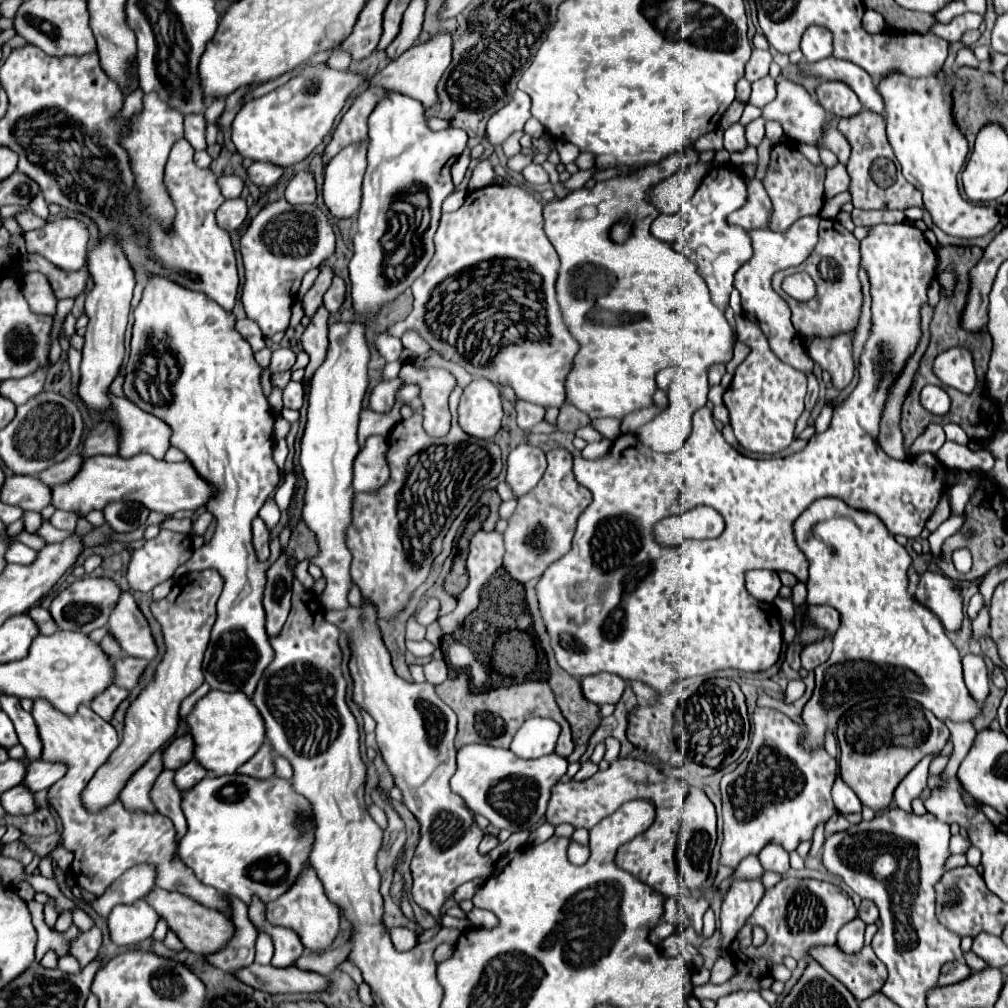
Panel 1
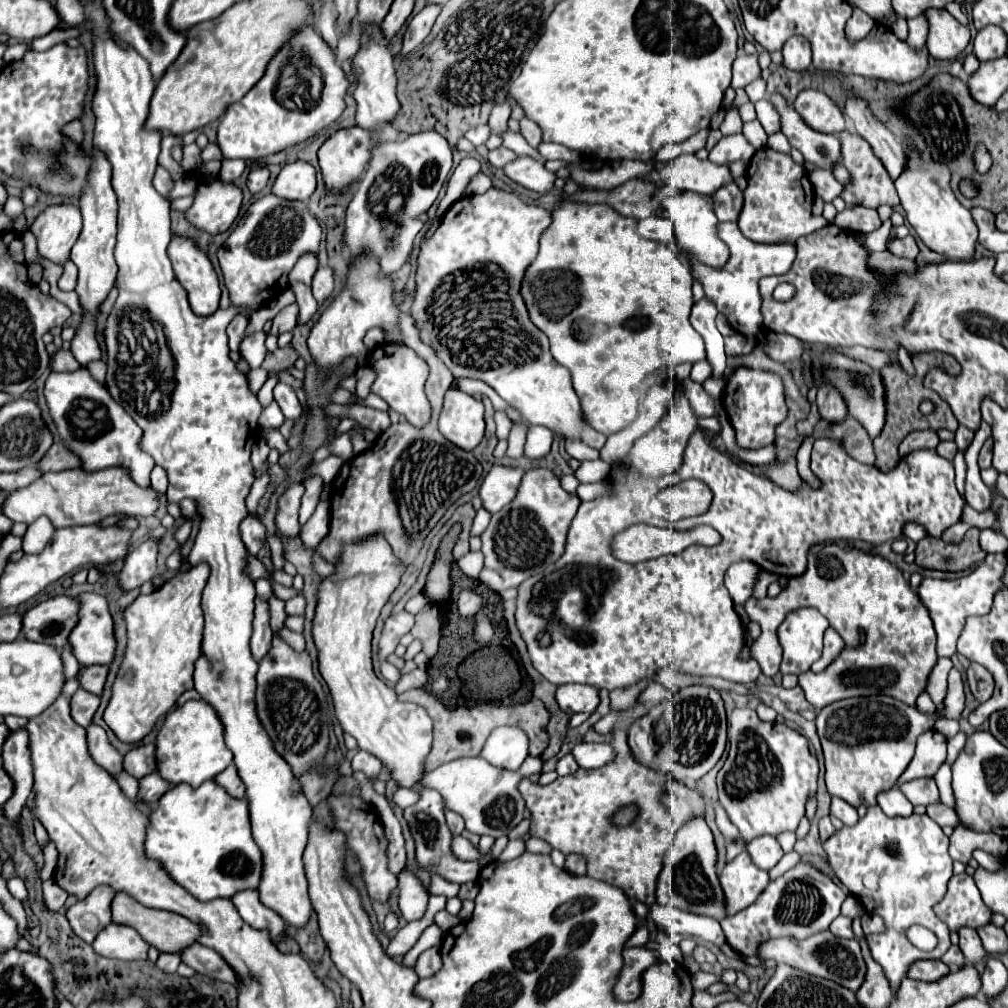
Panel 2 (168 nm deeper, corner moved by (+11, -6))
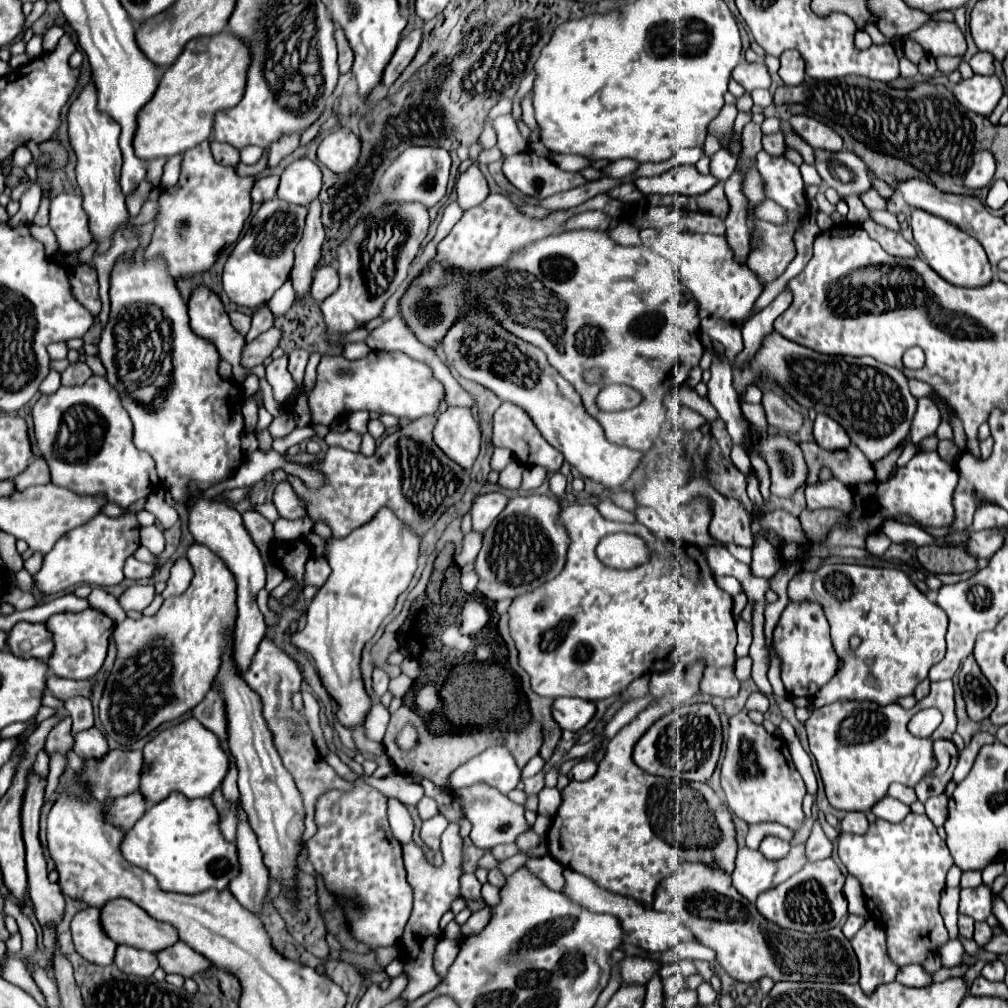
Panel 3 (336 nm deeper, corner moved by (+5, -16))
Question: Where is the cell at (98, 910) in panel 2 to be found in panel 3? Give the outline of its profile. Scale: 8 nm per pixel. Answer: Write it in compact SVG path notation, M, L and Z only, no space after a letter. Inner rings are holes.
M85 908L71 920L75 950L91 964L113 964L117 944L103 932L99 924L99 908Z

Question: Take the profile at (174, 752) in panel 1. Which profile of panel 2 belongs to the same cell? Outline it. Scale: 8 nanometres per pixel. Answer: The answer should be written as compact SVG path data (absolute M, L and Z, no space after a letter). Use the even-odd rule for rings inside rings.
M143 744L139 748L133 748L125 756L125 770L135 778L143 778L155 772L155 744Z

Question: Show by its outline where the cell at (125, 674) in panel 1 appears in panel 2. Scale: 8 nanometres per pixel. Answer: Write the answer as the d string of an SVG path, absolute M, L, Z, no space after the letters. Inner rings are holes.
M87 666L81 676L81 686L91 694L101 696L103 688L105 688L107 674L109 674L109 666Z

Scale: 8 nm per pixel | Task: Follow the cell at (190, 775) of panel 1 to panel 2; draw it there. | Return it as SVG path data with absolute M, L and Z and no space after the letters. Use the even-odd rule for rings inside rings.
M149 774L139 780L139 796L147 804L155 806L155 802L159 802L159 798L167 792L167 786L171 786L171 784L163 782L163 778L157 778L157 774Z

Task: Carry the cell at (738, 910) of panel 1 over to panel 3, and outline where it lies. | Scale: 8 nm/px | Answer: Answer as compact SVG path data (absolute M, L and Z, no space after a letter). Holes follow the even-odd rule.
M795 844L785 860L765 860L759 850L743 846L737 854L733 872L733 886L749 900L755 902L757 896L799 872L807 864L805 844Z

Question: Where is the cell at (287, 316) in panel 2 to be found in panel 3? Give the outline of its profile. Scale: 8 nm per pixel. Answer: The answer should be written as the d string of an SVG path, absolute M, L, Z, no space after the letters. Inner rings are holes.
M271 328L261 336L257 336L253 342L247 342L241 352L241 366L253 368L257 364L263 364L263 360L273 352L273 348L277 348L279 338L281 332L277 328Z

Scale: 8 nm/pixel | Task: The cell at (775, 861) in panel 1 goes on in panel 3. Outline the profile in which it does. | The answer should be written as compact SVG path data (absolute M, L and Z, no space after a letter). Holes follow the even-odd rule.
M765 836L761 840L761 846L759 850L765 854L765 858L769 860L779 860L779 858L785 858L787 852L789 852L789 842L787 840L781 840L777 836Z

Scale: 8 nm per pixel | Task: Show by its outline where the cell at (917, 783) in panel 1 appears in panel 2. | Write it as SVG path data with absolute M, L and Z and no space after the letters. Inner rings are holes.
M929 730L929 732L925 732L925 734L921 734L921 738L917 740L915 756L913 756L913 760L909 762L907 770L899 776L897 786L899 786L899 782L909 782L909 780L915 780L915 778L921 778L921 776L933 776L933 774L937 772L937 768L943 764L945 754L947 754L947 740L945 740L943 734L939 734L937 730Z

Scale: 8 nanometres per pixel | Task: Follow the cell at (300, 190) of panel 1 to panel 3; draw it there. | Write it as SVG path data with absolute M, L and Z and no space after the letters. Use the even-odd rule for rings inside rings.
M309 158L293 160L281 174L277 196L291 204L307 206L321 190L321 170Z

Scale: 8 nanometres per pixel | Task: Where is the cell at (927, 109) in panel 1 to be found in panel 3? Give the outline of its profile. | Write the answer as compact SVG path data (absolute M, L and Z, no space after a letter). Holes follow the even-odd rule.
M913 210L911 212L911 228L915 242L927 260L927 264L949 284L963 286L963 288L977 288L993 282L993 270L991 264L985 256L985 250L977 240L967 236L963 230L955 228L953 224L947 224L945 220L931 216L923 210Z

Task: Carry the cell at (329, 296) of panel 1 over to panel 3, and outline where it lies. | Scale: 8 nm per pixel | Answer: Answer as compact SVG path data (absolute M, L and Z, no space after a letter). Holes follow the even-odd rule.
M321 266L313 274L313 284L311 284L311 296L319 304L327 296L331 296L339 286L339 276L333 266Z

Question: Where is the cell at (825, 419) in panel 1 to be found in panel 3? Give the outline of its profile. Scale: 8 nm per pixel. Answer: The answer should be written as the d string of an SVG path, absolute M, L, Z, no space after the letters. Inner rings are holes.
M813 484L805 488L807 508L839 508L849 510L853 508L853 494L843 484Z

